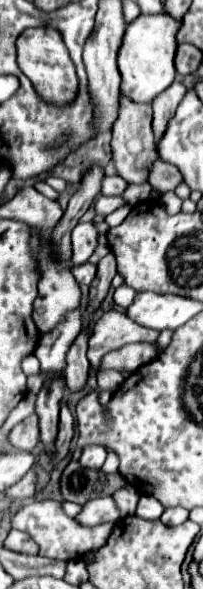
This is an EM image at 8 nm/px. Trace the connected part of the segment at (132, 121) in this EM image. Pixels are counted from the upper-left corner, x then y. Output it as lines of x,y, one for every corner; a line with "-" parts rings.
120,96
120,116
112,128
112,162
120,178
130,184
140,184
148,178
148,168
156,160
156,146
152,136
152,110
150,104
134,104

